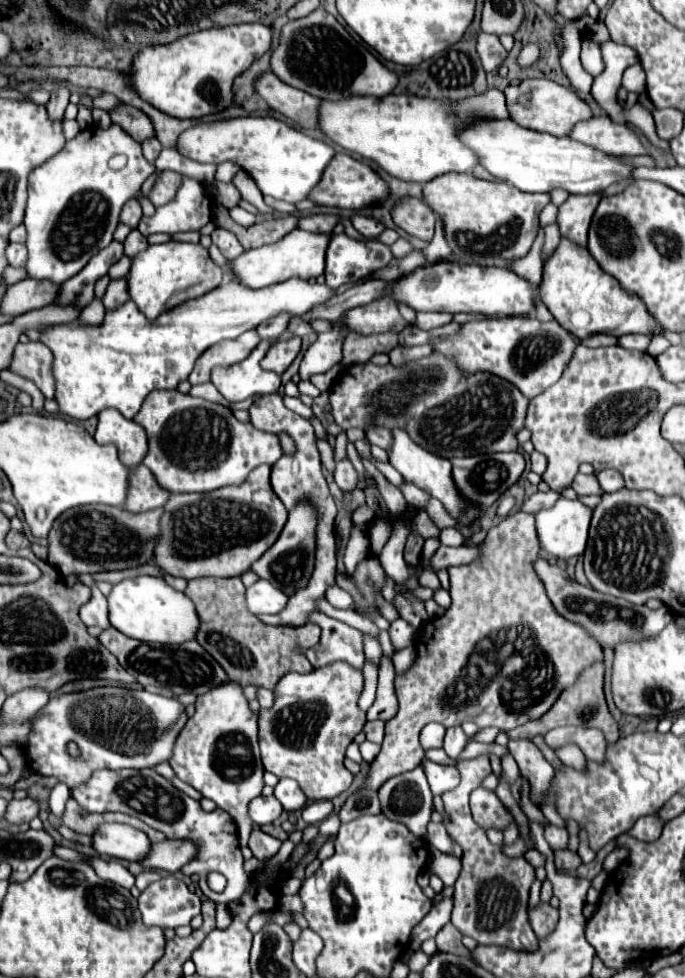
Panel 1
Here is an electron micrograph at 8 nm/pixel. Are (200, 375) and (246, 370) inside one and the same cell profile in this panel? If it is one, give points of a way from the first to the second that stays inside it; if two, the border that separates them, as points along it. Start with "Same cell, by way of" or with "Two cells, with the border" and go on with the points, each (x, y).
Two cells, with the border (210, 382), (210, 376), (214, 368), (234, 365), (244, 361), (260, 343), (260, 340)

